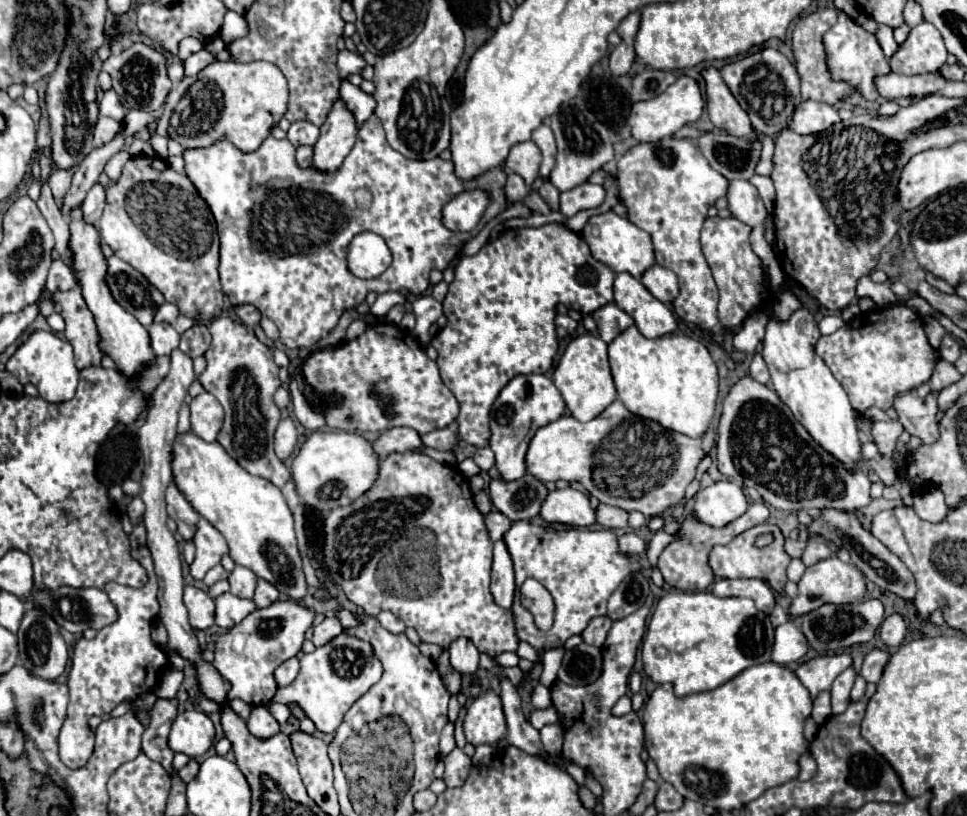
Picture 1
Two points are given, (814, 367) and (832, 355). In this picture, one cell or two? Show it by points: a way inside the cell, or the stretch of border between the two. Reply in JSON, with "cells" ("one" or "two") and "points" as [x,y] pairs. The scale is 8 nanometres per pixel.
{"cells":"two","points":[[822,336],[815,345],[815,351],[823,359],[825,365],[829,367],[833,377],[841,383],[856,412]]}

